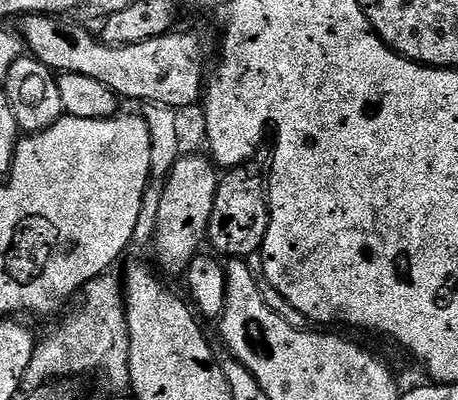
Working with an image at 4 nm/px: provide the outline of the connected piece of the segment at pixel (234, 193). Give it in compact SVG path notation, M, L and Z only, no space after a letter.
M233 171L228 174L229 177L220 182L217 186L217 194L215 195L215 207L211 211L211 223L207 234L208 244L213 244L213 249L217 253L222 253L225 259L249 259L260 254L261 245L265 241L267 235L267 227L269 226L269 199L267 196L266 186L257 177L252 177L249 173L241 173L245 171Z

